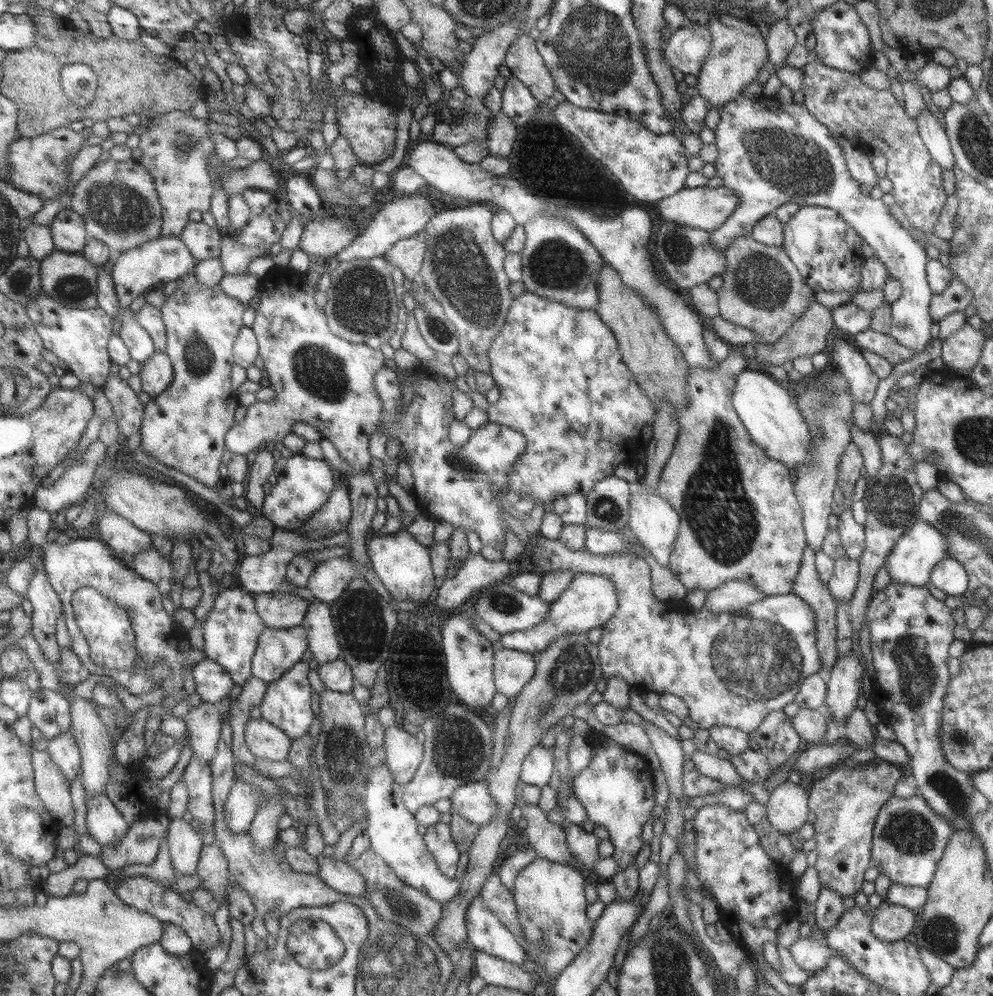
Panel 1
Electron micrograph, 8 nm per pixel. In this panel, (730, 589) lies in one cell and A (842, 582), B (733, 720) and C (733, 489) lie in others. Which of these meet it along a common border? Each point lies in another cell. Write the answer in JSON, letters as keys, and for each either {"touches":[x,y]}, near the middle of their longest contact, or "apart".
{"A":"apart","B":{"touches":[736,610]},"C":{"touches":[738,581]}}

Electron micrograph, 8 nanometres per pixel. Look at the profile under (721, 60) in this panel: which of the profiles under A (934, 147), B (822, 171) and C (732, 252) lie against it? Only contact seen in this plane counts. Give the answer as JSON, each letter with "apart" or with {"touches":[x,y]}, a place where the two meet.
{"A":"apart","B":{"touches":[728,101]},"C":"apart"}

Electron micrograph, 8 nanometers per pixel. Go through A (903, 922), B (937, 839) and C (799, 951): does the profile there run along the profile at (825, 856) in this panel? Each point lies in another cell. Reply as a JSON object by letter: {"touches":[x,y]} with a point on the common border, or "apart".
{"A":"apart","B":{"touches":[872,828]},"C":"apart"}

